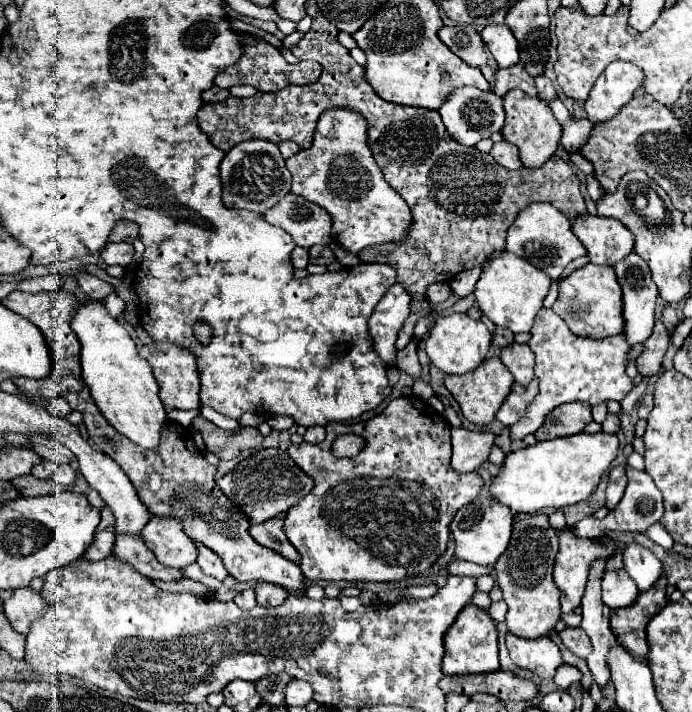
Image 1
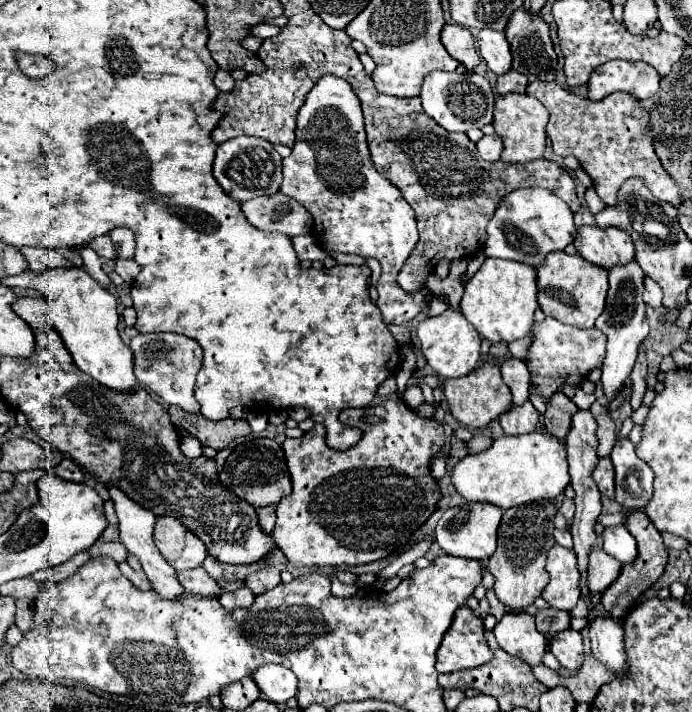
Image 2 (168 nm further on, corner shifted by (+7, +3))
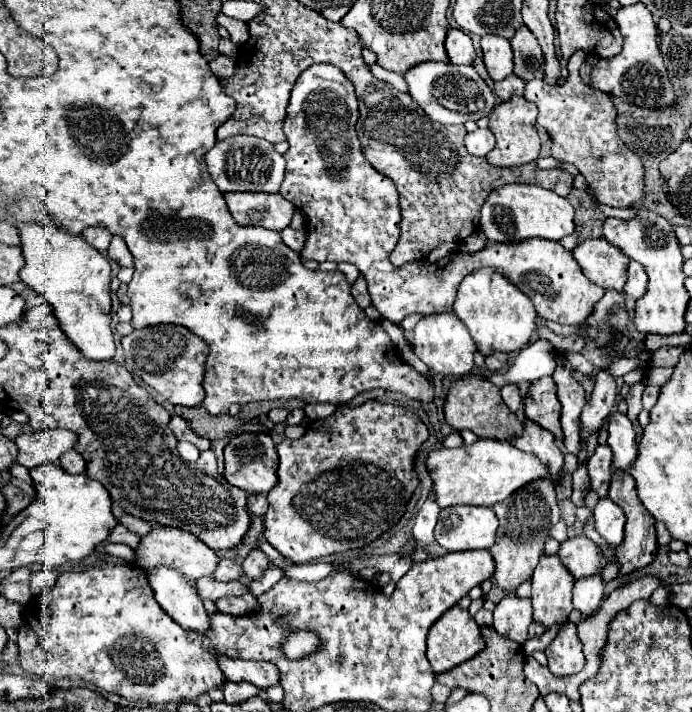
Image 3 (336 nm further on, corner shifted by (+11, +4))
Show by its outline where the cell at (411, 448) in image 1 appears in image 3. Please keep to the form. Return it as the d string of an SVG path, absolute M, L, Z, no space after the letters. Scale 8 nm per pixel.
M368 400L358 408L340 404L332 416L310 422L302 438L286 438L278 444L278 484L268 494L270 508L264 516L264 538L294 564L306 564L330 554L364 548L378 540L380 534L390 532L402 520L406 504L418 488L414 462L416 452L428 436L428 428L418 414L376 400Z

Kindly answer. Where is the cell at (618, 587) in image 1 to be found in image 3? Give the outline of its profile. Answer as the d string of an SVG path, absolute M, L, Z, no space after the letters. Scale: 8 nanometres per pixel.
M586 536L570 538L570 540L562 542L562 546L558 550L558 556L576 580L586 578L586 576L596 576L608 564L608 560L602 556L600 546L594 544Z

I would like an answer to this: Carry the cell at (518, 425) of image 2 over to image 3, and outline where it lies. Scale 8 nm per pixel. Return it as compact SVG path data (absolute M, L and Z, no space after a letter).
M526 420L522 434L520 436L514 436L510 442L516 448L520 448L520 450L526 450L526 452L536 454L548 466L548 470L552 470L552 478L554 480L560 480L558 478L558 472L560 472L560 468L564 464L564 456L556 448L554 436L548 434L548 430L540 428L536 422Z

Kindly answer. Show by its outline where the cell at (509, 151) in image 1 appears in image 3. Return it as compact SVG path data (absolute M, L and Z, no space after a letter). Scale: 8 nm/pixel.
M478 128L476 132L470 132L466 134L466 150L472 154L472 156L486 156L492 146L494 146L494 134L490 130L482 130Z

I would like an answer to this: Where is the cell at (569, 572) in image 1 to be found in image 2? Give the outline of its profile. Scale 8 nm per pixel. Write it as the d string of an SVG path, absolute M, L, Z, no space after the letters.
M554 545L548 551L546 571L550 573L550 583L542 591L542 599L552 609L562 609L562 611L574 609L580 599L576 553L572 549Z

